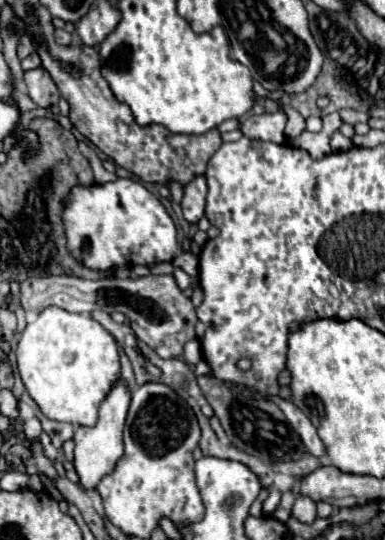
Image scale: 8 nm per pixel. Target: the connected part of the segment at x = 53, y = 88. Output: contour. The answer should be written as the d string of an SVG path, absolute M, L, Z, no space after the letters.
M43 67L25 71L25 85L27 85L29 97L39 107L51 107L51 105L59 103L59 99L61 99L59 91L57 91L57 85L53 83L51 75Z

